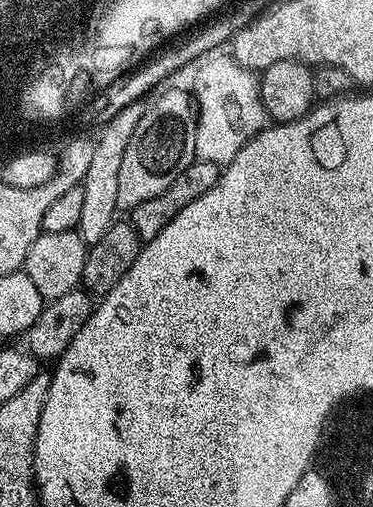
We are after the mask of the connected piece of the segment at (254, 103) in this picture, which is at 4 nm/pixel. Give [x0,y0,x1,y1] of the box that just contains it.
[193,56,269,167]

